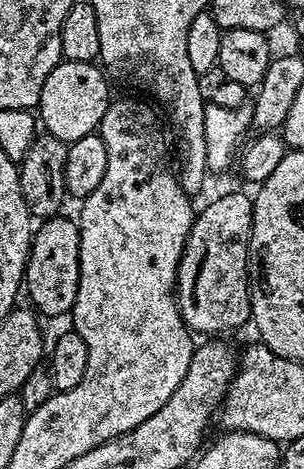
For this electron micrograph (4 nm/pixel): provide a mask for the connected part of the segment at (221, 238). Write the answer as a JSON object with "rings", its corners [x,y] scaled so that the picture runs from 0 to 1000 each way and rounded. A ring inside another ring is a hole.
{"rings":[[[747,409],[651,446],[615,501],[576,595],[589,667],[632,710],[707,721],[826,680],[819,548],[839,437],[822,416]]]}

